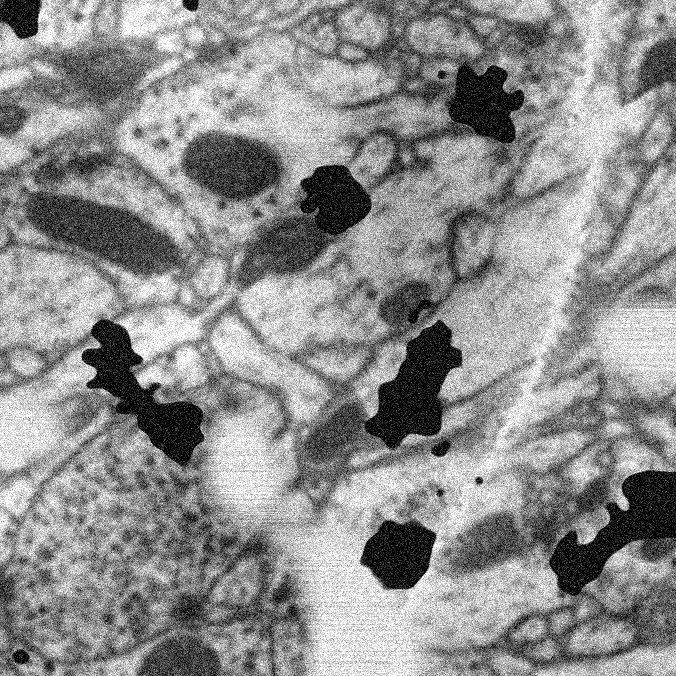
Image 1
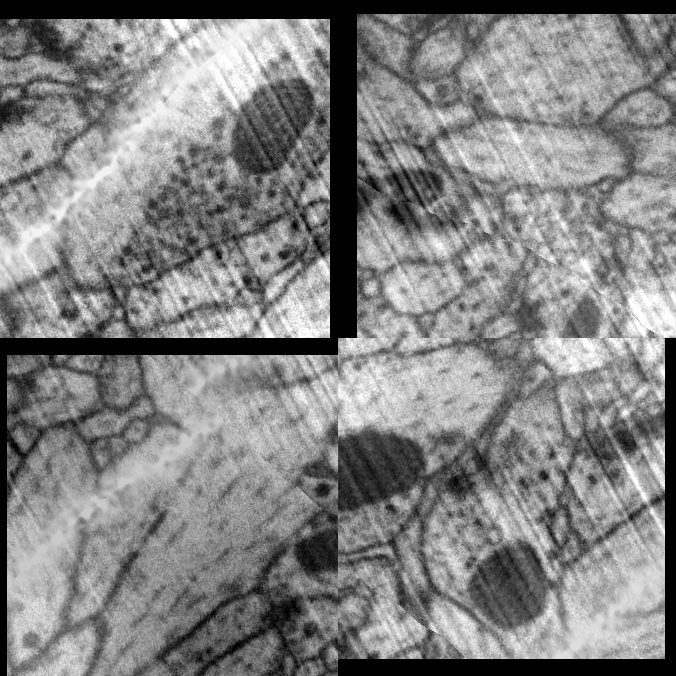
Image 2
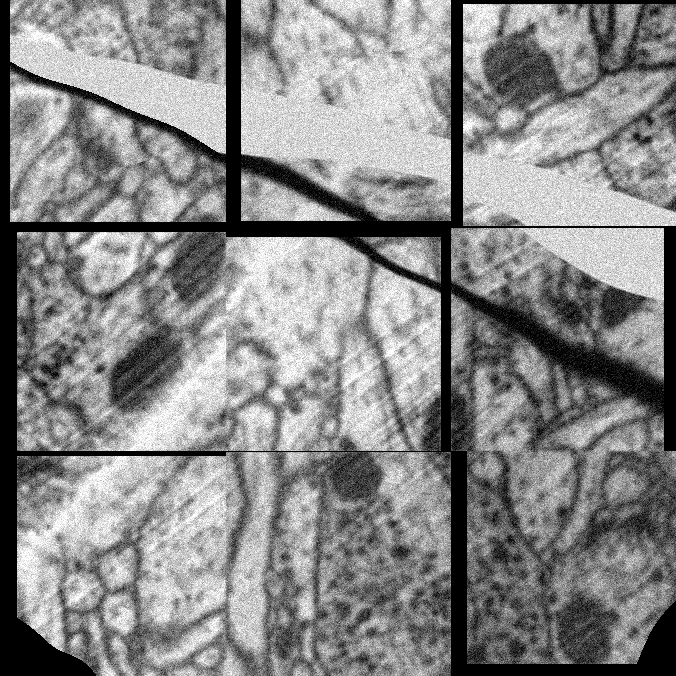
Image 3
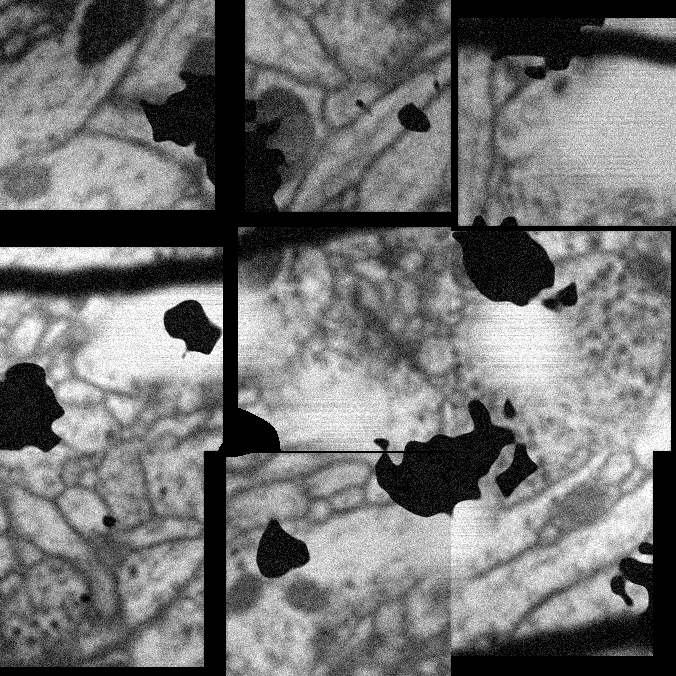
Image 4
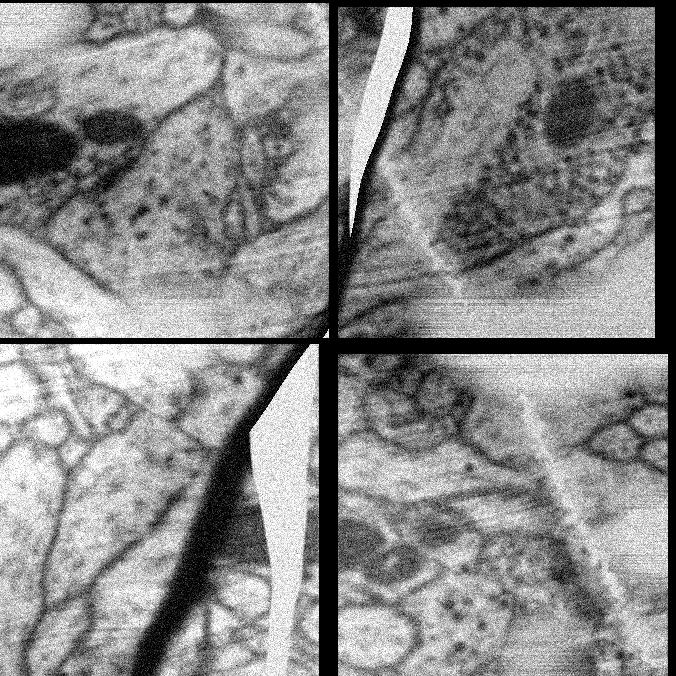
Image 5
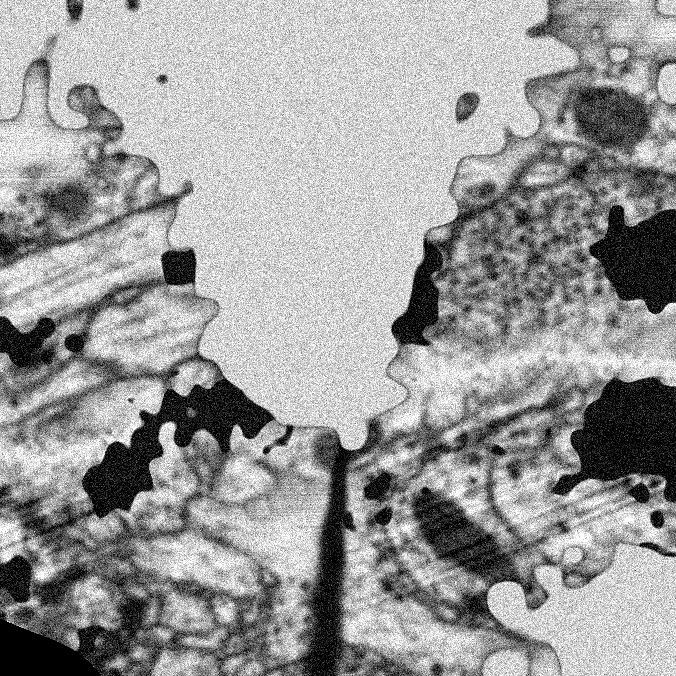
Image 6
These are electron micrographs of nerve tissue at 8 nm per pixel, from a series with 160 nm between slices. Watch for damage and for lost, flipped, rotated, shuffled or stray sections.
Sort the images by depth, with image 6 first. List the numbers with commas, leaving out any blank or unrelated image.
6, 1, 4, 3, 5, 2

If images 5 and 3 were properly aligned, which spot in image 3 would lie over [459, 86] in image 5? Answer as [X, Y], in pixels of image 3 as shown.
[506, 566]

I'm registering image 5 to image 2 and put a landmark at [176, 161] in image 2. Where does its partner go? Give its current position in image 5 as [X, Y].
[493, 144]

